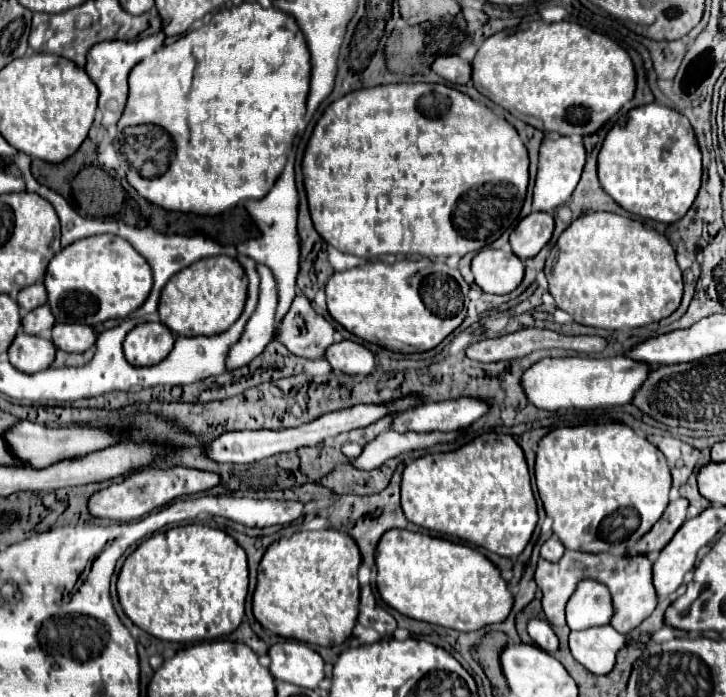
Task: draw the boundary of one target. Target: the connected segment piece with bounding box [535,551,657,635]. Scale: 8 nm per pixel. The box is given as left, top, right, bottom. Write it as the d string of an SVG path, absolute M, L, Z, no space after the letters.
M565 551L565 555L555 563L539 559L537 571L535 571L535 583L543 591L543 599L541 599L543 613L553 627L565 625L565 605L569 597L573 595L573 591L577 589L577 583L583 579L595 579L607 585L611 593L611 601L615 605L615 617L611 617L611 627L623 635L639 627L643 619L647 619L657 605L655 587L651 581L651 561L647 557L643 555L623 557L623 555L611 555L611 553L593 555L593 553L581 553L581 551Z

